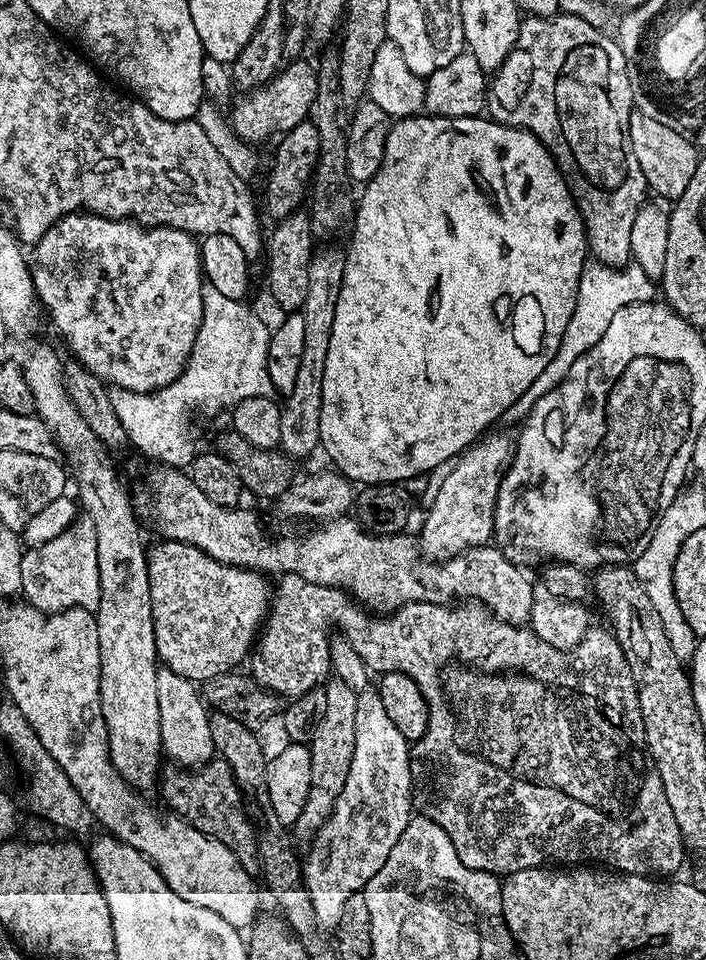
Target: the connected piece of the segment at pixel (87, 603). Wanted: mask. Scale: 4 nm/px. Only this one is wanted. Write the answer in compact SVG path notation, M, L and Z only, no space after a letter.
M78 518L58 538L29 547L20 557L20 592L40 612L51 614L67 608L94 610L100 605L98 542L92 521Z

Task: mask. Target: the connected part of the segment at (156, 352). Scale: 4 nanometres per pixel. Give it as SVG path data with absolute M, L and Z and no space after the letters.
M72 212L68 216L63 216L58 223L52 224L50 230L46 230L46 234L42 234L42 238L31 249L30 267L39 307L41 309L44 307L48 311L53 326L60 331L61 338L76 355L73 357L98 381L107 382L109 385L116 384L112 386L126 392L157 392L159 388L165 388L167 384L174 383L180 377L188 357L192 355L192 347L204 317L202 290L206 281L200 267L200 245L197 237L191 232L183 232L177 228L145 226L134 220L108 220L104 216L94 216L87 212Z

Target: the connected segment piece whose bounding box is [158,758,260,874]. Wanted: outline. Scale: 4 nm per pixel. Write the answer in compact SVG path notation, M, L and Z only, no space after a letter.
M216 758L193 772L179 766L165 767L158 780L158 792L164 795L165 802L179 819L225 844L246 871L259 873L260 846L256 843L254 820L226 761Z

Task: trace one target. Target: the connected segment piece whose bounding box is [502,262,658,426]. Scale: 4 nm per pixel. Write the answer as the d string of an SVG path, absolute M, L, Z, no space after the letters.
M599 262L585 263L578 282L576 305L570 314L570 322L566 322L566 334L562 334L562 342L554 358L546 362L546 370L542 370L542 374L538 374L538 378L534 378L534 382L530 382L530 386L526 386L519 398L504 411L503 423L519 425L538 398L558 387L567 376L570 366L574 366L574 362L578 362L578 358L582 358L582 354L586 354L586 350L593 348L602 338L602 334L606 334L606 326L610 326L610 321L614 314L618 314L618 310L631 304L647 304L655 301L657 296L657 281L650 279L634 263L622 268L611 268Z

